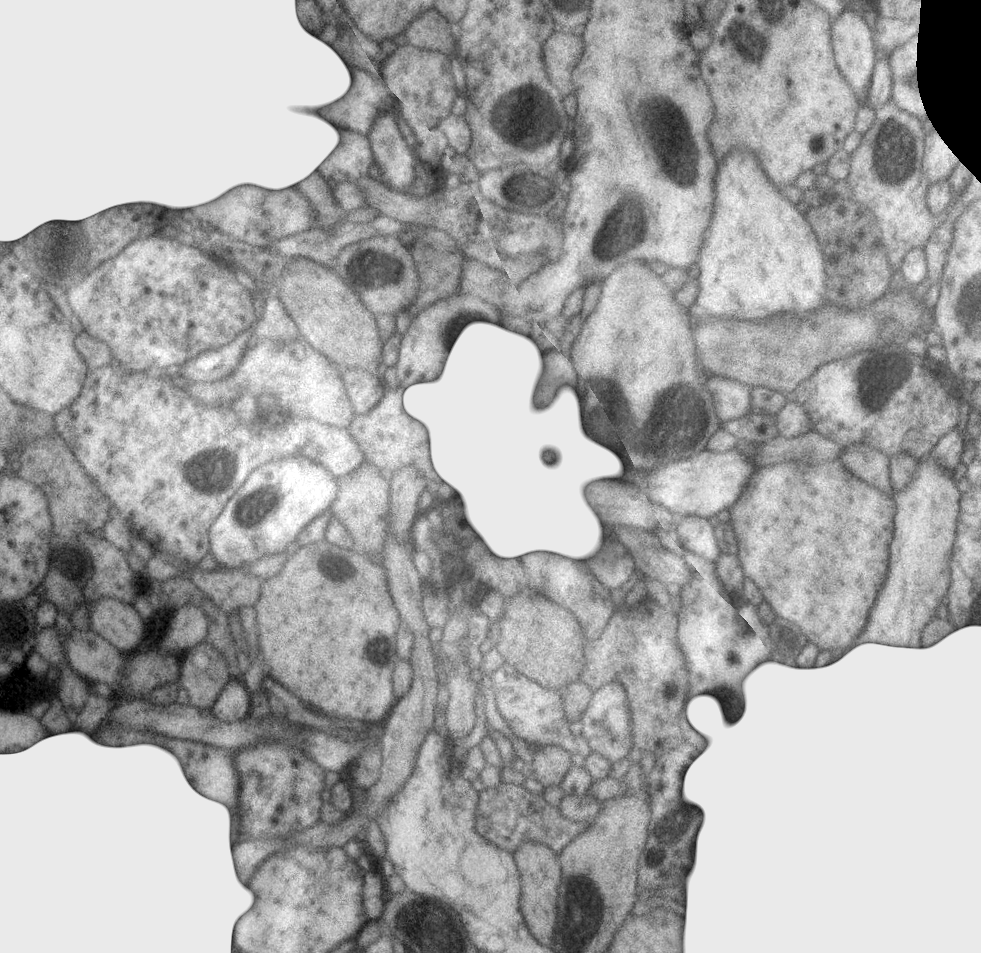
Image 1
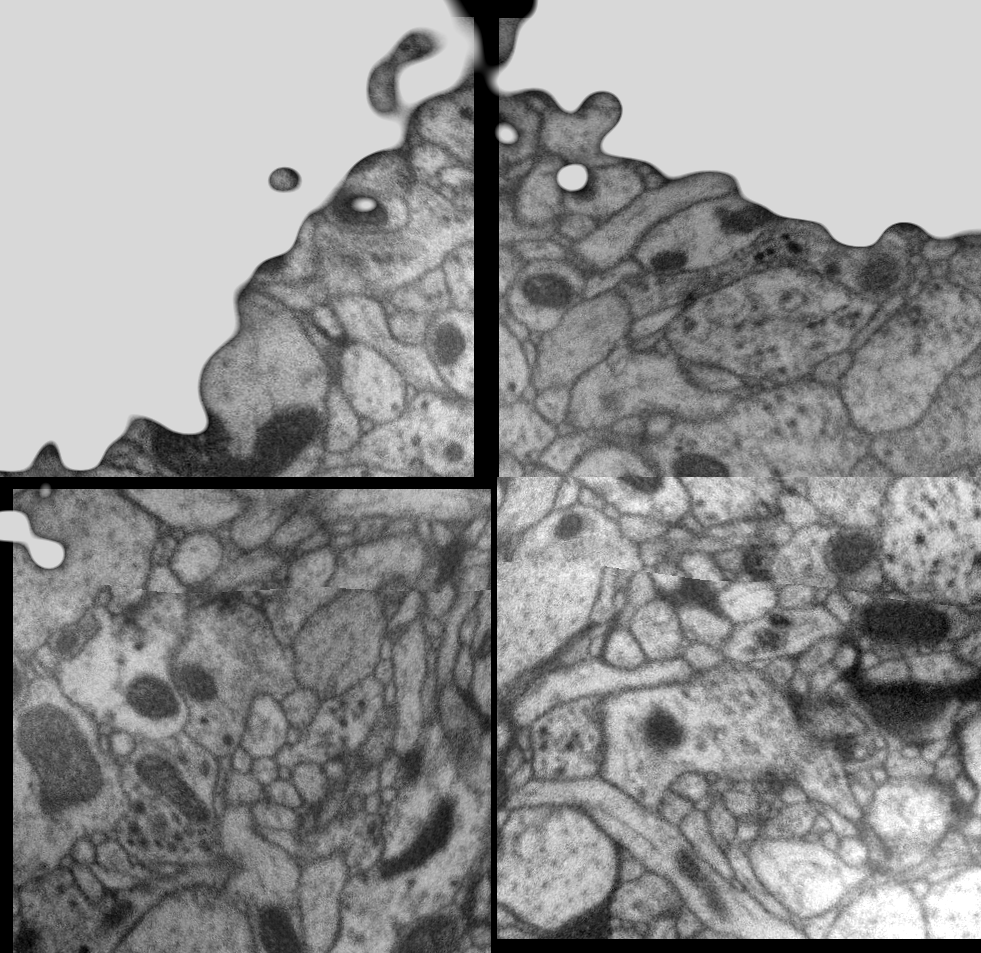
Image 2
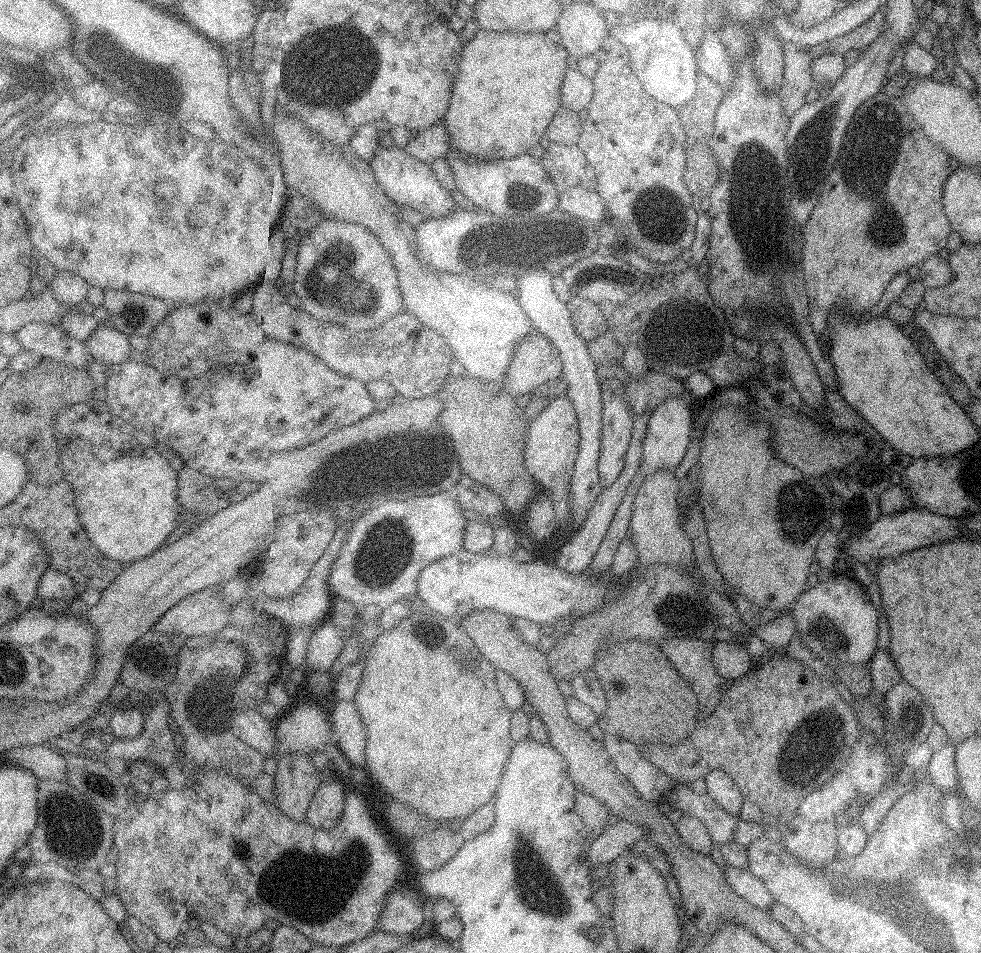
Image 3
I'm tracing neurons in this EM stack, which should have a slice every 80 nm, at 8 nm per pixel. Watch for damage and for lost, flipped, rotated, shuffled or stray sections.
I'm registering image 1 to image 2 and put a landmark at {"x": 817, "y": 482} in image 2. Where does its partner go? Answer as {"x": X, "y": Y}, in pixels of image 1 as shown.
{"x": 102, "y": 500}

